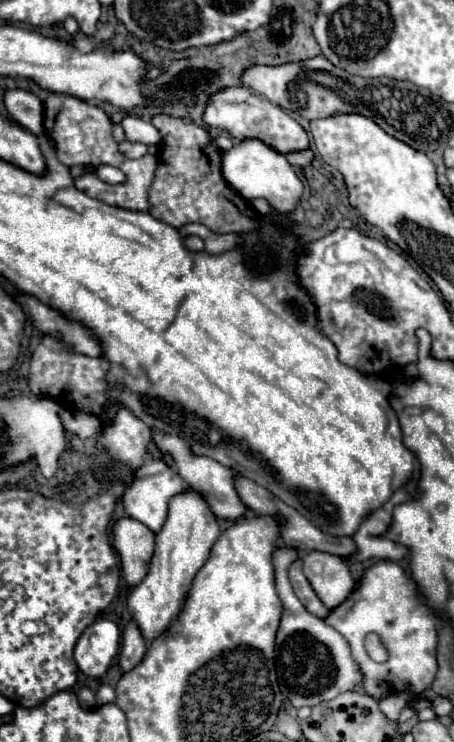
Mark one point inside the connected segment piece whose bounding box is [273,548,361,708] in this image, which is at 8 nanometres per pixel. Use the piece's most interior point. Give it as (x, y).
(314, 664)

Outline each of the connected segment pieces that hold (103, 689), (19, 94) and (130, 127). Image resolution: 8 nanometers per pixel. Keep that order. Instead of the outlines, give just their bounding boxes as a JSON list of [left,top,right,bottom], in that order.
[[97,684,115,704],[5,90,45,134],[121,116,161,144]]

